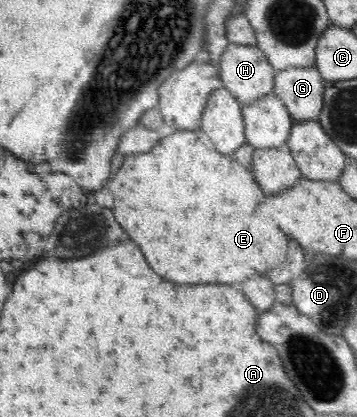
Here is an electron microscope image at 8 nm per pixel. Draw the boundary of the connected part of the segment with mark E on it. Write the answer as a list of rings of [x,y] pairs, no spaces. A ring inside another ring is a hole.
[[[201,129],[194,131],[177,130],[170,136],[159,139],[158,144],[147,153],[140,152],[139,155],[125,157],[121,169],[115,173],[115,177],[110,177],[108,183],[107,187],[109,187],[113,196],[113,213],[115,213],[117,221],[121,223],[121,227],[125,231],[129,231],[131,239],[141,247],[141,251],[145,253],[145,259],[149,261],[153,271],[157,271],[157,275],[161,275],[165,279],[171,279],[175,283],[227,283],[237,285],[237,281],[242,282],[241,279],[247,279],[249,275],[258,276],[257,273],[265,273],[267,269],[273,269],[281,261],[281,255],[277,255],[277,245],[287,245],[287,237],[285,237],[283,231],[279,231],[279,227],[273,227],[273,223],[257,219],[259,217],[257,213],[267,213],[267,211],[265,211],[265,193],[259,189],[252,170],[241,165],[233,155],[222,155],[217,152],[211,140]]]

